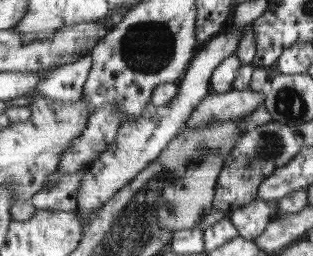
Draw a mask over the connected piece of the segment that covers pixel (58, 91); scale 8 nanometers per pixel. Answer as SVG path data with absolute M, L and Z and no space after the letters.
M90 54L62 69L52 70L51 74L46 74L39 81L34 94L37 92L40 96L45 95L65 103L78 101L83 96L93 64L94 59Z

